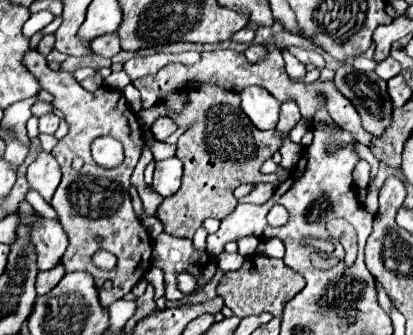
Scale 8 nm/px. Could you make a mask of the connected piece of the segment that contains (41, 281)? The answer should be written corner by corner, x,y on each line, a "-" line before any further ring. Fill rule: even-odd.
56,266
54,270
40,272
38,278
36,278
36,292
38,292
38,296
48,294
48,292
62,280
64,274
66,274
66,272
64,272
64,268
60,268
60,266

